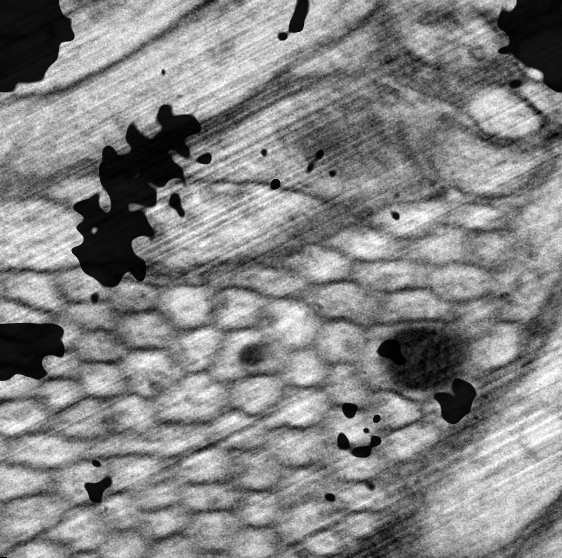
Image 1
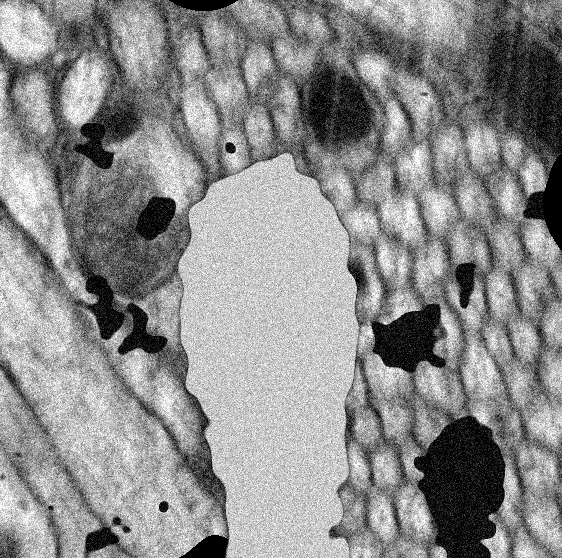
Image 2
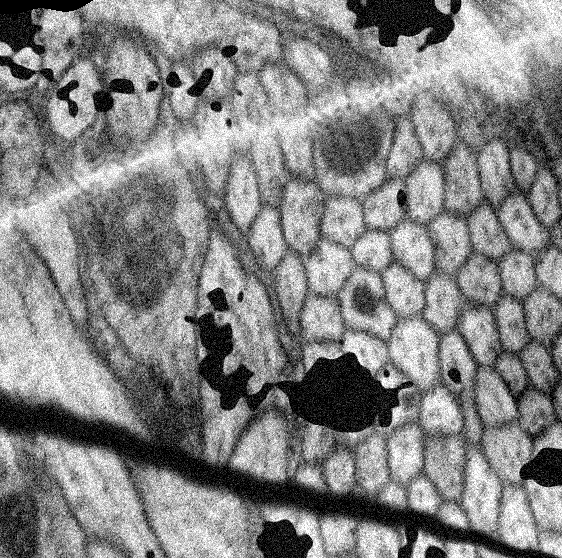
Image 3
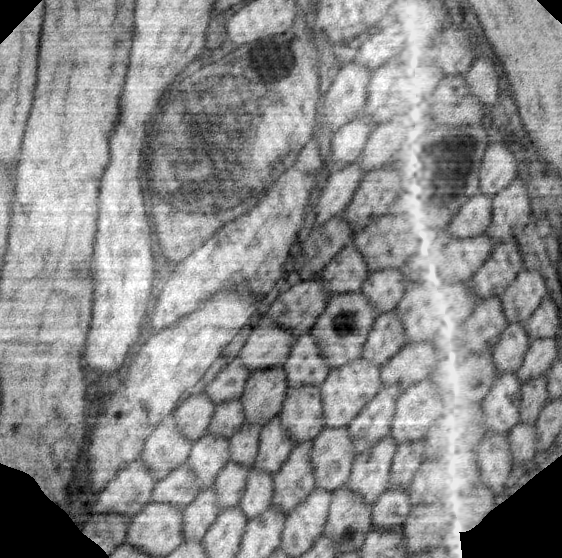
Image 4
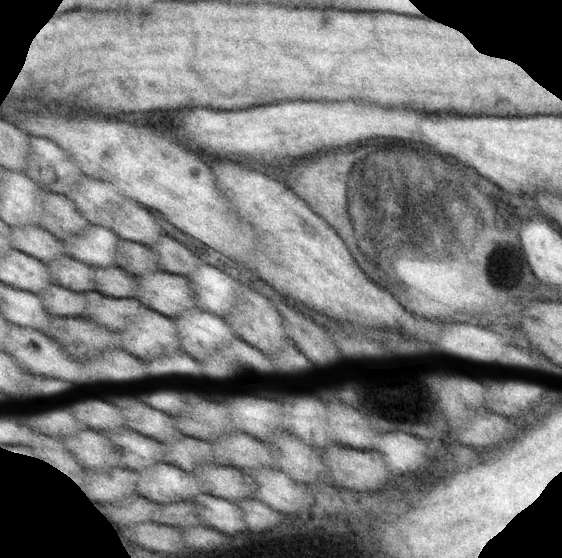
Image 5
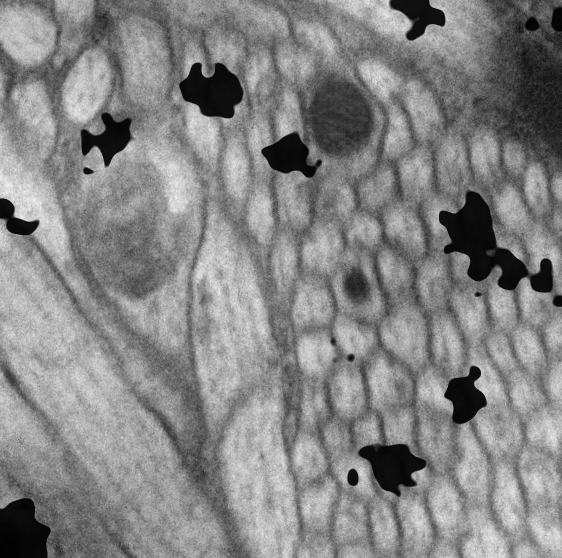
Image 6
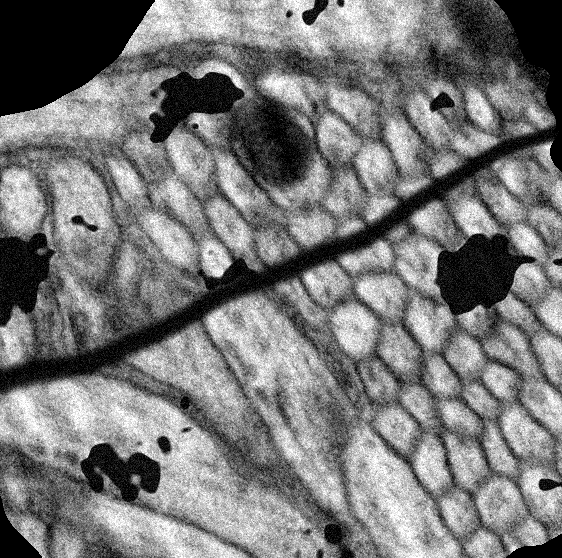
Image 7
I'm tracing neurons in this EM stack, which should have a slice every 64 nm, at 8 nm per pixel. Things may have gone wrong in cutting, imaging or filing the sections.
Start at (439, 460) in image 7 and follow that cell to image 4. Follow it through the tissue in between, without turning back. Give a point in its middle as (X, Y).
(166, 449)

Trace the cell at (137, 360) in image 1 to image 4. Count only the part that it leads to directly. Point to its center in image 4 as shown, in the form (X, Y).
(300, 416)

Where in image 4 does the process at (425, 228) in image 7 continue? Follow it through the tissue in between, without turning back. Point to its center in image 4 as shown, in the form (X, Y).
(413, 362)

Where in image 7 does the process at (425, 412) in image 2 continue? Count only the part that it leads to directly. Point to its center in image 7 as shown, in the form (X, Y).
(510, 347)

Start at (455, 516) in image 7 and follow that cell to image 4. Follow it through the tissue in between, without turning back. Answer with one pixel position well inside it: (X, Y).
(130, 491)

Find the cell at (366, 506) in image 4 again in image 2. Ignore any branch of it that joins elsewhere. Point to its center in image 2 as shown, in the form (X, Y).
(500, 424)

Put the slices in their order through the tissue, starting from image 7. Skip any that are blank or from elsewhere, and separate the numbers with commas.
7, 1, 3, 6, 2, 5, 4

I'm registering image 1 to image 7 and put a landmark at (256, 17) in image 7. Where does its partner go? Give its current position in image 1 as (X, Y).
(520, 415)

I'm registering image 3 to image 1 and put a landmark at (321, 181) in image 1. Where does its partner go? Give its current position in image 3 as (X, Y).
(185, 262)

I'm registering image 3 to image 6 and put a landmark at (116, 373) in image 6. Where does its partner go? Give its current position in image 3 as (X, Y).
(117, 404)

